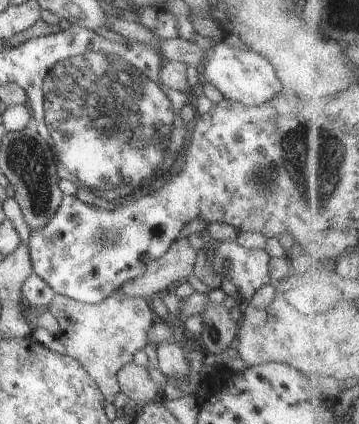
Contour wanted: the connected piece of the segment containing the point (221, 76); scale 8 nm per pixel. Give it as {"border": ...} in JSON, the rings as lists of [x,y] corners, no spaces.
{"border":[[[223,39],[216,42],[205,52],[202,65],[202,76],[222,93],[224,98],[233,102],[243,103],[245,106],[255,106],[268,101],[271,97],[282,92],[280,78],[276,75],[274,67],[254,50],[244,50],[226,44]]]}

